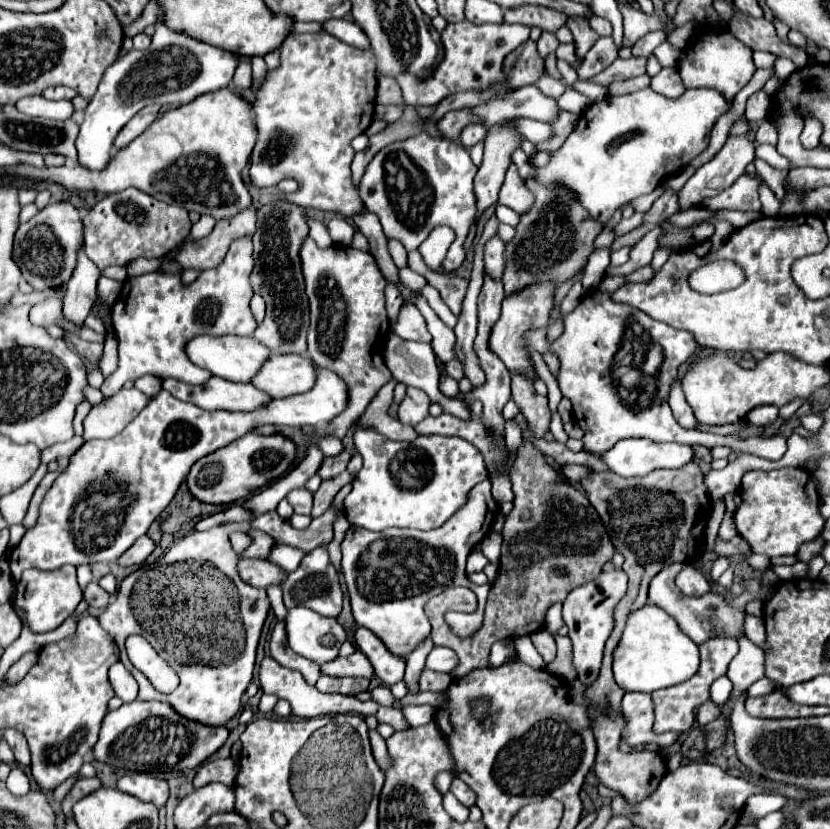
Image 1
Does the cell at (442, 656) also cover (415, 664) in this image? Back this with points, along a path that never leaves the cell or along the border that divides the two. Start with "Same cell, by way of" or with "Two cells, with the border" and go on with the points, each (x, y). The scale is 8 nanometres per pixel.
Two cells, with the border (425, 668), (426, 659), (428, 658), (430, 651), (433, 649), (433, 646)

